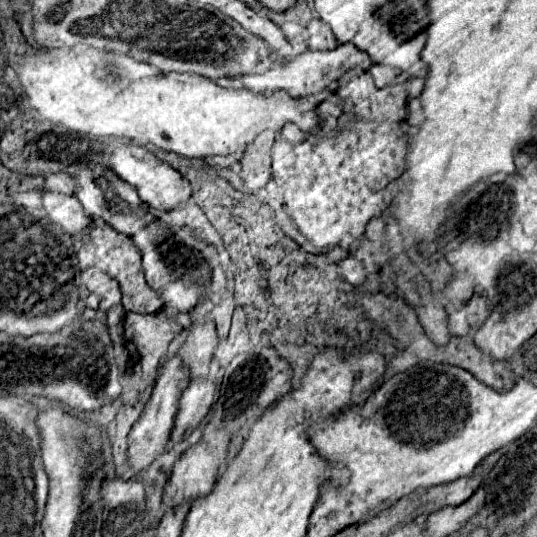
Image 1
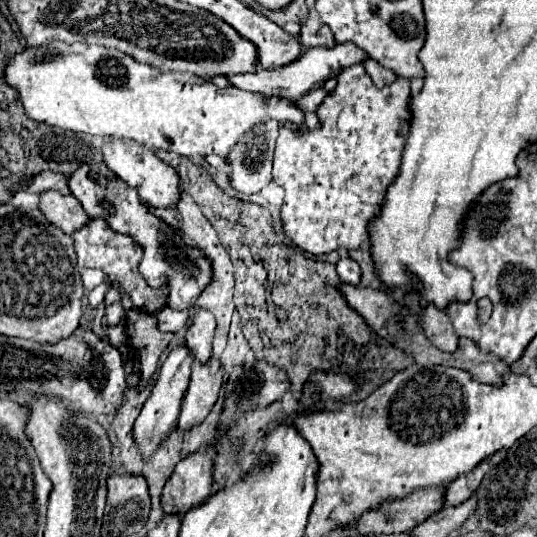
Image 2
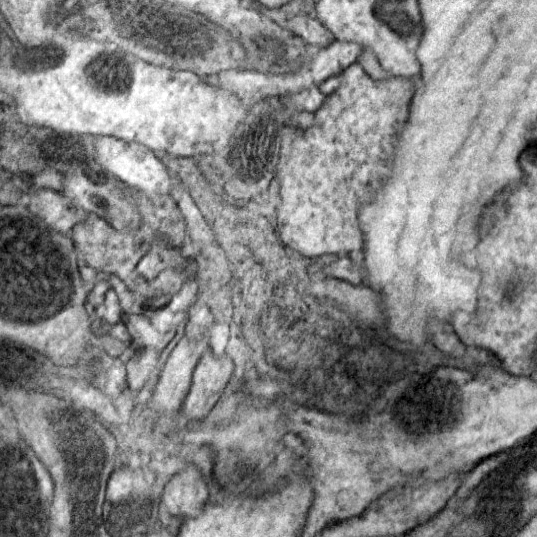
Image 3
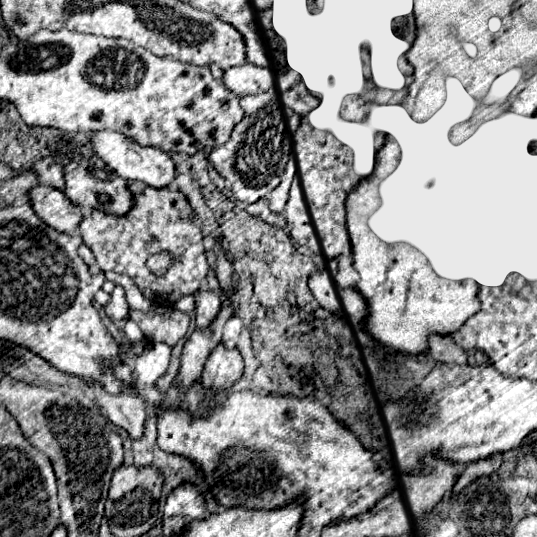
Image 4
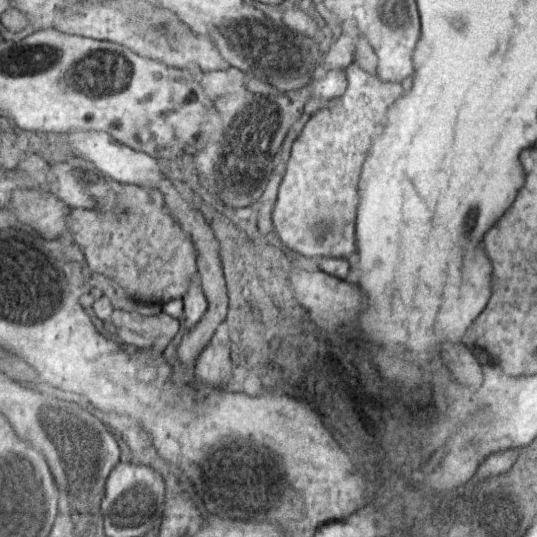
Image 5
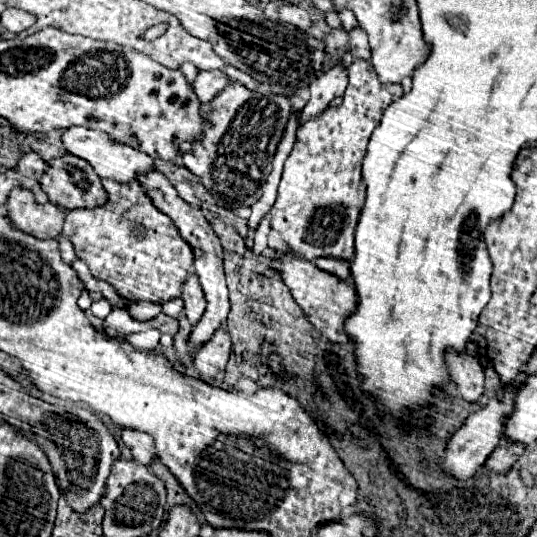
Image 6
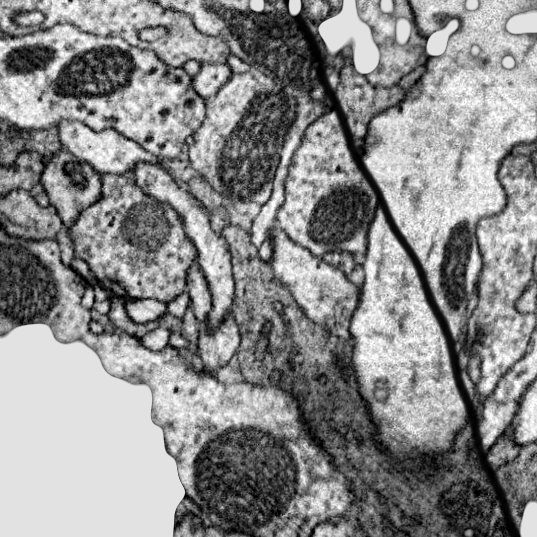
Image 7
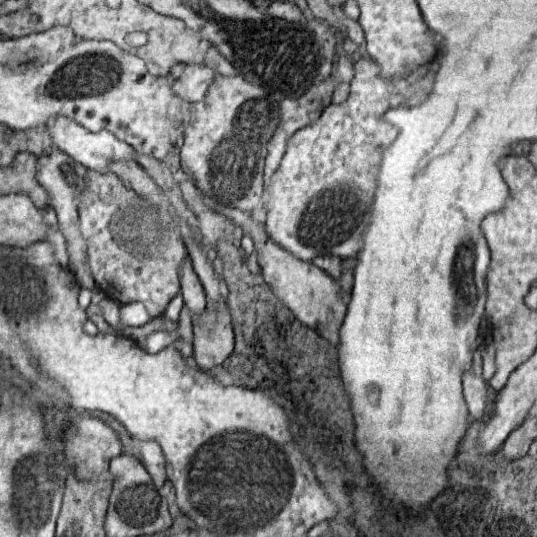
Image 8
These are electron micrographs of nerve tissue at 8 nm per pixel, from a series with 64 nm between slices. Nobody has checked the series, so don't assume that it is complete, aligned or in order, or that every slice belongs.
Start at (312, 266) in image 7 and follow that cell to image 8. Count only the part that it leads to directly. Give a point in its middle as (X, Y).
(312, 296)

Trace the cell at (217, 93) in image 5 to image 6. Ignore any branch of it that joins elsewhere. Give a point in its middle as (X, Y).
(207, 84)

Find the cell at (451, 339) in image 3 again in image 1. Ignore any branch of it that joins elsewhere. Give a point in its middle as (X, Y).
(413, 285)

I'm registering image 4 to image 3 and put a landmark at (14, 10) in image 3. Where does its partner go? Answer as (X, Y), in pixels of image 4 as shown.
(21, 8)

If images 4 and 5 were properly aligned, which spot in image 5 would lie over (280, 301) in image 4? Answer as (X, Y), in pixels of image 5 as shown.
(269, 304)

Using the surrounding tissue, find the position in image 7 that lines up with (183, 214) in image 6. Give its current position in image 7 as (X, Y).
(192, 210)

